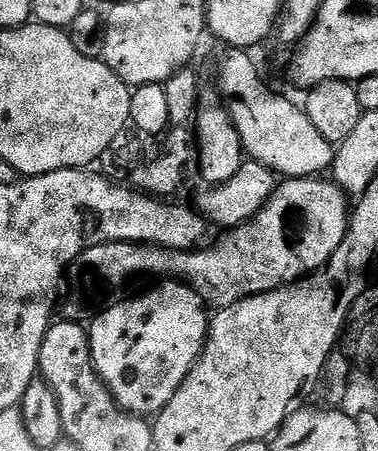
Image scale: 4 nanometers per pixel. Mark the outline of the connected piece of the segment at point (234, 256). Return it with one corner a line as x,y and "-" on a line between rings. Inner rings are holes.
324,177
284,179
253,219
225,230
222,234
224,236
217,243
209,242
197,250
171,251
169,247
157,247
154,243
103,243
87,247
68,266
66,294
59,304
59,314
64,314
61,316
69,323
91,320
99,315
106,305
123,296
127,292
124,290
135,281
136,275
160,275
156,277
182,282
194,288
201,301
212,309
229,307
246,297
270,293
274,289
285,287
287,283
293,283
303,279
305,275
323,269
330,257
334,257
334,249
338,249
338,245
342,245
346,237
349,214
349,196
344,194
344,190
337,183

